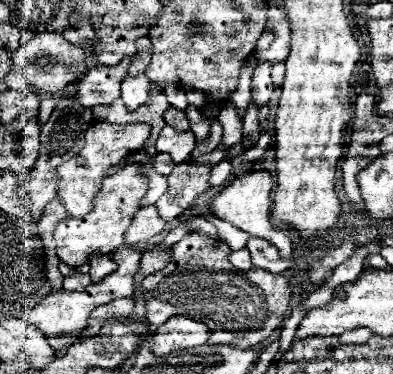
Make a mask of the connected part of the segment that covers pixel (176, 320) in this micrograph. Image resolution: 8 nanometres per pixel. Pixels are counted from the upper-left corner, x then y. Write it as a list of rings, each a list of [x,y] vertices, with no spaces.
[[[172,316],[154,332],[152,352],[156,356],[164,356],[180,348],[202,346],[208,342],[210,334],[210,328],[202,322],[196,322],[186,316]]]

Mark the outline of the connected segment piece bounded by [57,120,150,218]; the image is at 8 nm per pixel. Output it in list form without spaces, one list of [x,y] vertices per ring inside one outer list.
[[[96,120],[90,124],[86,130],[86,144],[82,150],[57,168],[59,184],[57,187],[57,197],[62,200],[70,216],[82,218],[92,210],[92,200],[97,195],[102,181],[106,176],[114,174],[118,169],[118,164],[124,160],[124,156],[140,150],[146,140],[150,138],[150,124],[110,124],[106,120]]]

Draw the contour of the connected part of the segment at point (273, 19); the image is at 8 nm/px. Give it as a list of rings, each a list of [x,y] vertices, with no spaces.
[[[268,8],[268,22],[264,36],[258,40],[254,58],[266,62],[284,62],[290,52],[290,24],[282,8]]]

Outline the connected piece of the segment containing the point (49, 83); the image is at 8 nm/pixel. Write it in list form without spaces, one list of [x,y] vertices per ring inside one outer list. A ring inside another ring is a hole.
[[[34,34],[30,40],[18,46],[12,52],[12,72],[6,76],[8,88],[22,90],[22,92],[38,92],[38,94],[52,94],[62,90],[66,84],[76,82],[80,74],[86,72],[86,56],[82,48],[68,44],[62,34]]]

